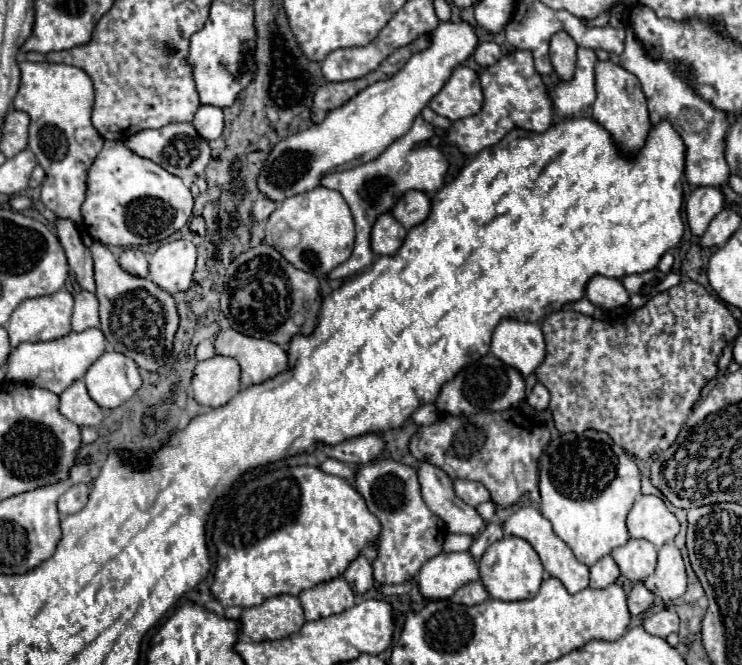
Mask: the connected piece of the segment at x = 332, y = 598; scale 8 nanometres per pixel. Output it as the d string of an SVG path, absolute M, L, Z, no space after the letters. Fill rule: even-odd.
M335 577L331 581L319 583L311 589L299 593L299 601L305 611L307 621L315 621L321 617L329 617L341 613L355 605L355 593L343 577Z

